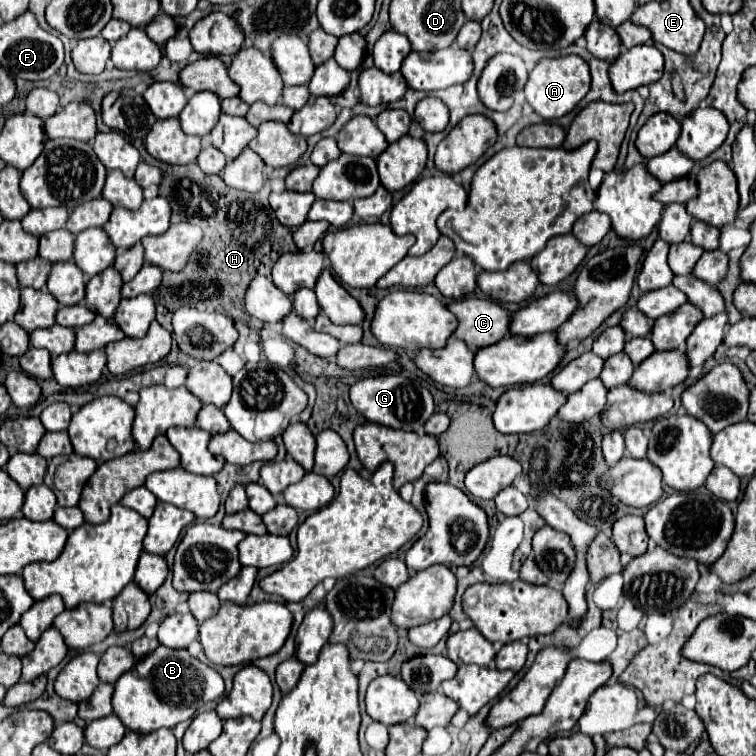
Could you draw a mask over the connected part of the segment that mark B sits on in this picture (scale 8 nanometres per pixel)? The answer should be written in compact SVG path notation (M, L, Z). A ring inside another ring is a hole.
M158 646L118 678L114 684L112 706L126 730L148 734L158 728L174 728L178 722L192 718L200 706L218 700L222 694L224 680L216 670L190 656L186 650Z

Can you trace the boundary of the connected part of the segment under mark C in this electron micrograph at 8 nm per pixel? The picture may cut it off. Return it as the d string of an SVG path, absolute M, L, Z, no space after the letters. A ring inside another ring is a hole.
M462 298L448 304L448 310L458 318L454 336L464 340L468 348L484 348L496 344L508 334L508 312L494 300Z

